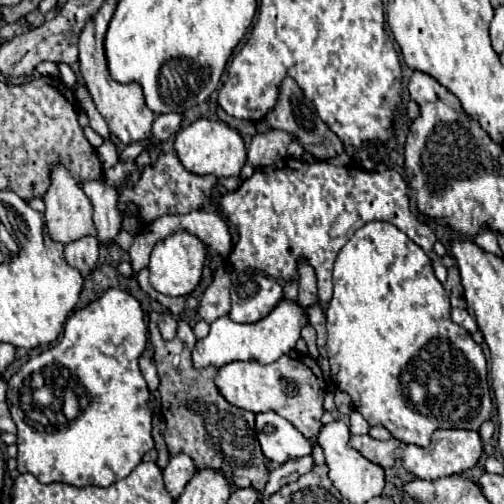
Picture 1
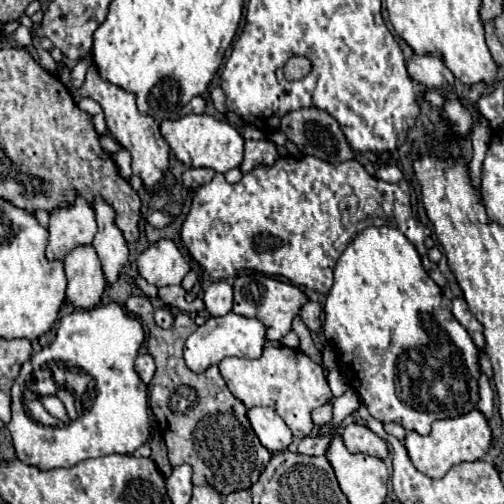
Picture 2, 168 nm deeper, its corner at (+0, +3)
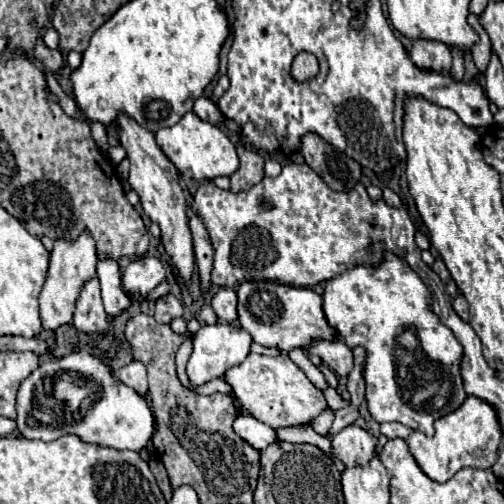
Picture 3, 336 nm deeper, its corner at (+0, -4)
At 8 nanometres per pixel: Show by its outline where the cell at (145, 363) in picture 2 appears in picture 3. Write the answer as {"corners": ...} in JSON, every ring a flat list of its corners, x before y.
{"corners":[[134,360,132,364,116,370,116,376,118,376,124,384,136,388,136,392,140,392,142,396,146,394,148,382,146,382,146,366,144,366,142,362,136,362,136,360]]}

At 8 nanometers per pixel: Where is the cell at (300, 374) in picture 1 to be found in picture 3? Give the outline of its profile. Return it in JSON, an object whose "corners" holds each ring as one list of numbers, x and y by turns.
{"corners":[[282,352,278,356,248,354,248,358,226,370,224,380,232,386,236,400,260,422,272,428,290,428,310,424,322,410,328,408,322,390,318,390,306,374]]}

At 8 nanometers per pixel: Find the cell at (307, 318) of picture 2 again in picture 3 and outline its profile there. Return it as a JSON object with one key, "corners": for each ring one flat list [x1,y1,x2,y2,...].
{"corners":[[312,340,310,352,320,356,322,362,328,364,340,376,348,376,354,368,352,350,340,340]]}

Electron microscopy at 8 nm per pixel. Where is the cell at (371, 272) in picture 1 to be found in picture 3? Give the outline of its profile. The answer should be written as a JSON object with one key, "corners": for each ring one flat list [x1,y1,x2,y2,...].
{"corners":[[384,252,376,266,356,266,328,280,324,284,324,314,348,348,362,346,366,350,362,376,366,382,368,410,376,422,400,422,410,430,434,436,434,422,456,412,468,398,460,374,460,362,464,356,462,344,434,314,428,286,408,266,408,262,394,252]]}

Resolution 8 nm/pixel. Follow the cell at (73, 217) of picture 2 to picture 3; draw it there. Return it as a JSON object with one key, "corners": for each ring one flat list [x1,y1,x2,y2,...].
{"corners":[[82,230,76,240,54,240,48,278,40,292,40,318,44,328,54,330,62,324,72,322,74,302,82,284,96,276,96,260,96,242,88,230]]}

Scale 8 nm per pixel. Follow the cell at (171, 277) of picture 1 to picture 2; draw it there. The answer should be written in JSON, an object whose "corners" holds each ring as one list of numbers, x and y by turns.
{"corners":[[160,239,158,243,144,249,138,255,136,265,140,277,144,277,150,285,156,287,180,285,184,275,190,271,188,261,170,239]]}

